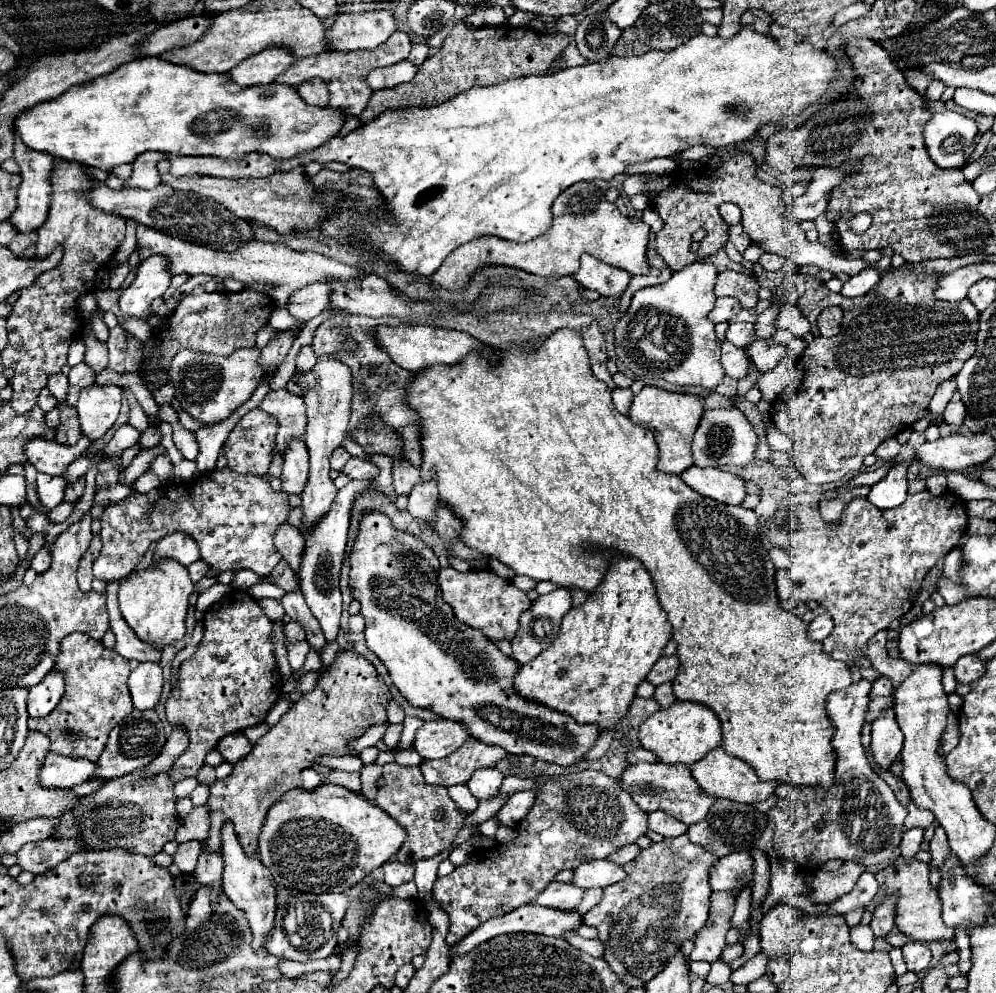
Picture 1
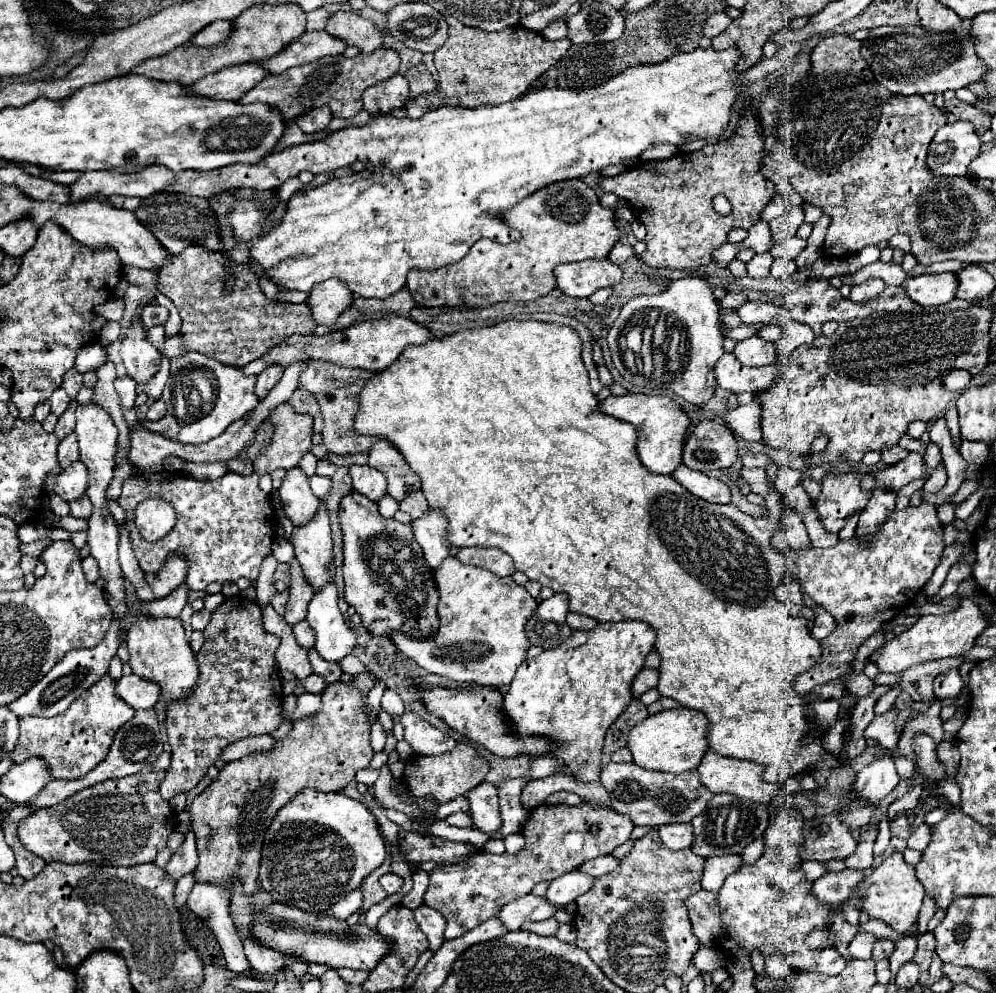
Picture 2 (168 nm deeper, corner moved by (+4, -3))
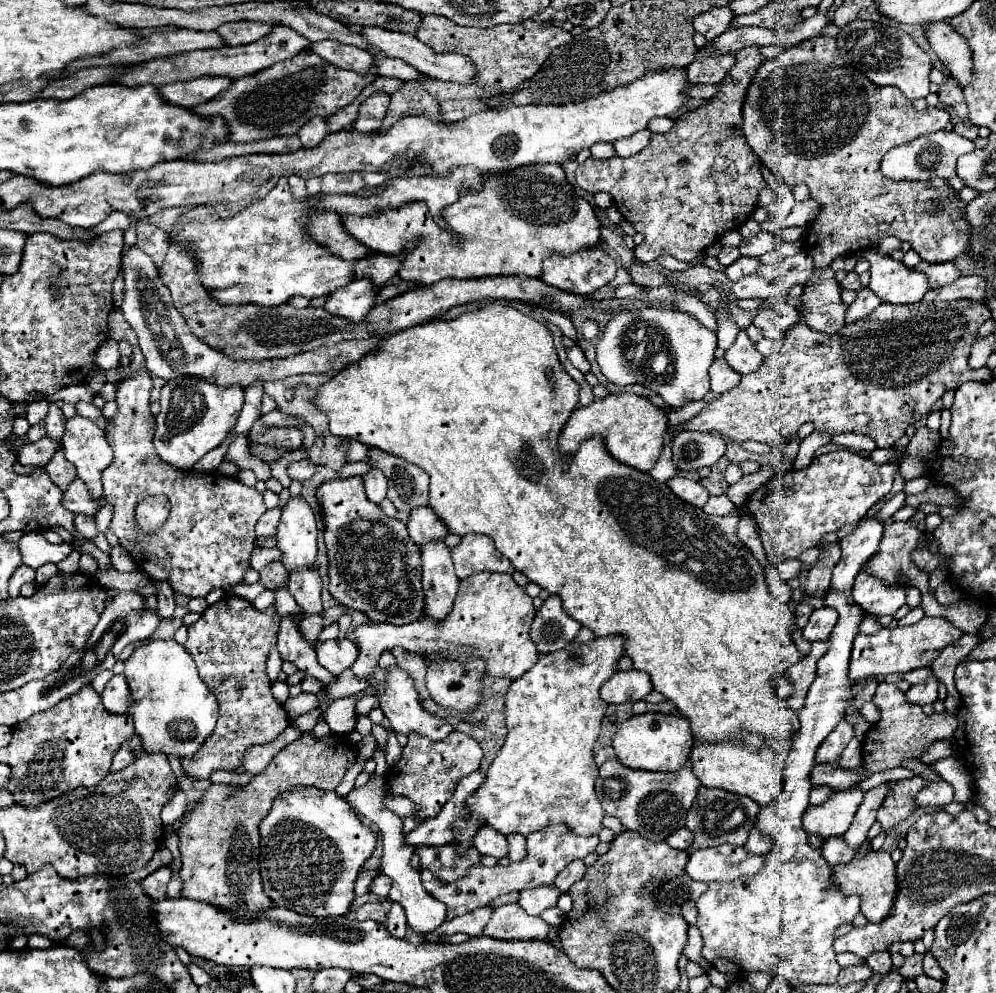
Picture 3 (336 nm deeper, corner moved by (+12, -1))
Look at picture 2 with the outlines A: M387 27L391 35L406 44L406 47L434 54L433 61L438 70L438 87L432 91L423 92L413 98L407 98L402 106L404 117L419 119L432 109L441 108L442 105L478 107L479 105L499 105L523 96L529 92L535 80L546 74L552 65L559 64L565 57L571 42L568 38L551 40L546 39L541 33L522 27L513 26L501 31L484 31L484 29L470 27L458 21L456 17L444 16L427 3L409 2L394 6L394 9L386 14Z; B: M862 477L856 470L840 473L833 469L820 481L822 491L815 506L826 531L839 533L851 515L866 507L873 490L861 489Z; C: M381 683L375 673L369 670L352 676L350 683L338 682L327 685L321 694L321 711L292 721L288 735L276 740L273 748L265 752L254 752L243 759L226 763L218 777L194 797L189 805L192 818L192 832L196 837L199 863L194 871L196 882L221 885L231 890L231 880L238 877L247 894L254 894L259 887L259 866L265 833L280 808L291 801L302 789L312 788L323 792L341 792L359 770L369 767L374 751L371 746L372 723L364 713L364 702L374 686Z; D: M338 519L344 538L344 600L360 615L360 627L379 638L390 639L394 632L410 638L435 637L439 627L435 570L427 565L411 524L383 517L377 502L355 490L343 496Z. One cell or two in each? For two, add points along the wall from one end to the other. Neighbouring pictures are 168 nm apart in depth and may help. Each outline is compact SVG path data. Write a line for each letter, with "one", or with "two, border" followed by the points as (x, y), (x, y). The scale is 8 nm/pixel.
A: two, border (445, 16), (444, 19), (447, 25), (446, 40), (432, 53)
B: one
C: one
D: one

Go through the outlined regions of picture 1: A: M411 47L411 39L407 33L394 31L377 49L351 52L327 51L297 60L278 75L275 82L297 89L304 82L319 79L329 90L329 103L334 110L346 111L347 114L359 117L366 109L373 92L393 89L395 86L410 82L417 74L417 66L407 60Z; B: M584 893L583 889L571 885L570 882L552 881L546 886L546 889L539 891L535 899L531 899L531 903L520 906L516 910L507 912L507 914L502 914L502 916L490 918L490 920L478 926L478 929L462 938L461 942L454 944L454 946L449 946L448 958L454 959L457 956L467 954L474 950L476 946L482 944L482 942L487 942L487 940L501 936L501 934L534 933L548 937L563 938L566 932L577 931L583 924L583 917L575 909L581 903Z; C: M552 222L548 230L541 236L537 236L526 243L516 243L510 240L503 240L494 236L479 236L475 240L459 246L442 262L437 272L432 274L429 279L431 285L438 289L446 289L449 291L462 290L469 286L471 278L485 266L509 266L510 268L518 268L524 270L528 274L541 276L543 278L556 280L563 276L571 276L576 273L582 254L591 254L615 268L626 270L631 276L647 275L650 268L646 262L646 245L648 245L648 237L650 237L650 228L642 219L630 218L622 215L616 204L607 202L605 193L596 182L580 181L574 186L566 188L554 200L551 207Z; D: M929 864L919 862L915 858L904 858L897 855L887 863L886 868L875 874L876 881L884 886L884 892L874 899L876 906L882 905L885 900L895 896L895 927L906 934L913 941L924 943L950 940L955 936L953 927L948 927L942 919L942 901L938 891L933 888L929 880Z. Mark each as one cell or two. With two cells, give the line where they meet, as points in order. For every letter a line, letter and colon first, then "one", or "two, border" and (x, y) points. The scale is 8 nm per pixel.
A: two, border (406, 60), (402, 59), (393, 64), (374, 69), (366, 77), (367, 85), (373, 91)
B: two, border (530, 904), (562, 909), (565, 912), (574, 911)
C: one
D: one

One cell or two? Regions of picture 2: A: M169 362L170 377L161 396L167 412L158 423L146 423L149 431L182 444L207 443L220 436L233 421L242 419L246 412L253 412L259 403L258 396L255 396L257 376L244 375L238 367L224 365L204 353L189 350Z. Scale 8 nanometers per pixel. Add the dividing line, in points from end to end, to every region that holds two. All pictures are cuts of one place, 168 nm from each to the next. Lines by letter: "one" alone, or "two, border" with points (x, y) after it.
A: one

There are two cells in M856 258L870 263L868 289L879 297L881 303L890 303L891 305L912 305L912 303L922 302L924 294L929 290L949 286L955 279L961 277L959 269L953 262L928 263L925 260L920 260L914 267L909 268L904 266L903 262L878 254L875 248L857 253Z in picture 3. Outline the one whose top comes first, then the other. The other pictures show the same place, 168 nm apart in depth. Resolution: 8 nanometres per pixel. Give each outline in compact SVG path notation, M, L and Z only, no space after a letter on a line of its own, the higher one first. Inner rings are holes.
M875 248L857 253L856 258L866 260L870 263L870 282L868 283L868 289L879 297L881 303L912 305L912 303L922 302L924 294L929 291L926 275L904 266L903 262L898 262L878 254Z
M920 260L918 264L911 268L926 275L929 290L949 286L955 279L961 277L959 269L956 268L956 264L953 262L928 263L925 260Z

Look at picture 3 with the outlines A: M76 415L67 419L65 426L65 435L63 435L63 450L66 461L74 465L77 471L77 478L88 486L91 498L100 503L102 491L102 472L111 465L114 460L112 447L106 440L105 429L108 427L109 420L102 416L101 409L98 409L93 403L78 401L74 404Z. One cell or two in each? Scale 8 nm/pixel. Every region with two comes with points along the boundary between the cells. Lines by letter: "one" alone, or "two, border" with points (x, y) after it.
A: two, border (76, 414), (93, 420), (104, 430)

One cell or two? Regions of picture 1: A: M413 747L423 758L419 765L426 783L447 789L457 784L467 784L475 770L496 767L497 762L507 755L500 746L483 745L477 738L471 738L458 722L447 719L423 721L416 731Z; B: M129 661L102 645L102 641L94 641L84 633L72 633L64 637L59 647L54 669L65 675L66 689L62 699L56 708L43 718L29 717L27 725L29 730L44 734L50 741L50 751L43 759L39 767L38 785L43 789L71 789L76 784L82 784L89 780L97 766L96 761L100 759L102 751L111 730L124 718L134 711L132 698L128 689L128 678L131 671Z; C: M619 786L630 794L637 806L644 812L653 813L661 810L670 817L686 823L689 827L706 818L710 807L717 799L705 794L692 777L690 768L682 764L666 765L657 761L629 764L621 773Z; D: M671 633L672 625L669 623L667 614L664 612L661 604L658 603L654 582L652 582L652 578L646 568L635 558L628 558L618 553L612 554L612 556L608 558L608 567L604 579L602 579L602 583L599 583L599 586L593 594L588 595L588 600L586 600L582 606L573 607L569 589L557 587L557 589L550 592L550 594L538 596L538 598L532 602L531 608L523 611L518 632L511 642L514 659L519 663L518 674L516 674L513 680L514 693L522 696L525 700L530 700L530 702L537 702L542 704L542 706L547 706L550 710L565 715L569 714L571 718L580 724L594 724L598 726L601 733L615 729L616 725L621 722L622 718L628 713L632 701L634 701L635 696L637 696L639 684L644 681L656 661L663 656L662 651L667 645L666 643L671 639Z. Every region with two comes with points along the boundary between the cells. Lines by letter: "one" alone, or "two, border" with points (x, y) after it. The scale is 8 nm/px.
A: two, border (469, 737), (445, 757), (423, 759)
B: two, border (50, 751), (71, 757), (83, 757), (94, 763)
C: one
D: two, border (573, 607), (561, 620), (559, 632), (553, 642), (535, 657), (519, 665)

